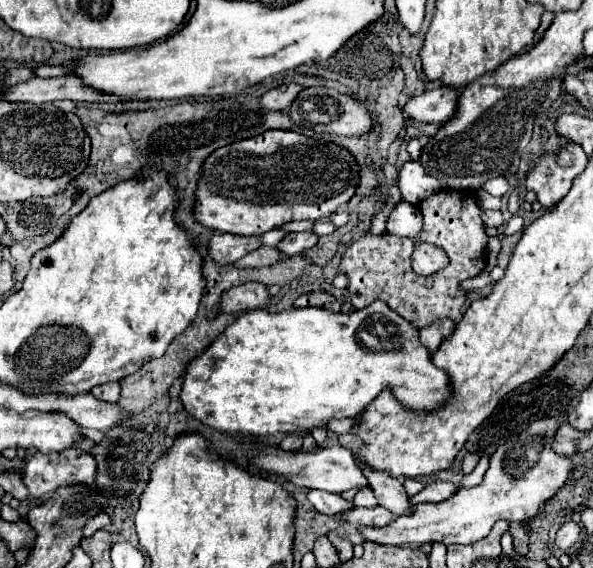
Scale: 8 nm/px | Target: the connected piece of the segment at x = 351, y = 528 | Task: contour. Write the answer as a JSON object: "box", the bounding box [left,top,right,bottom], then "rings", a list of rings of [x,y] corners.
{"box":[346,506,394,544],"rings":[[[354,506],[348,516],[346,516],[346,534],[352,544],[364,542],[364,538],[358,534],[360,526],[386,526],[394,518],[392,512],[386,512],[386,508],[376,506],[376,508],[360,508]]]}

